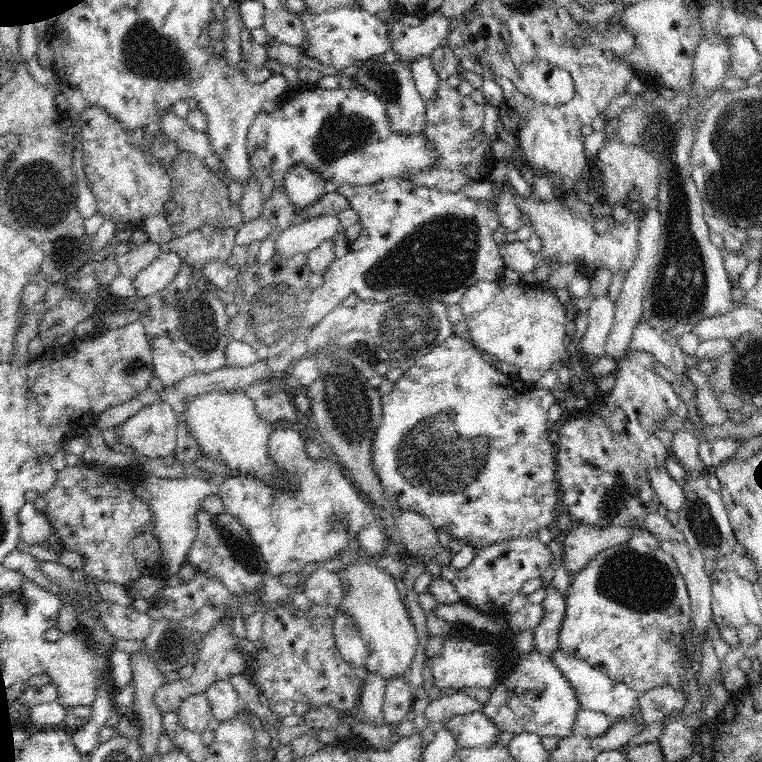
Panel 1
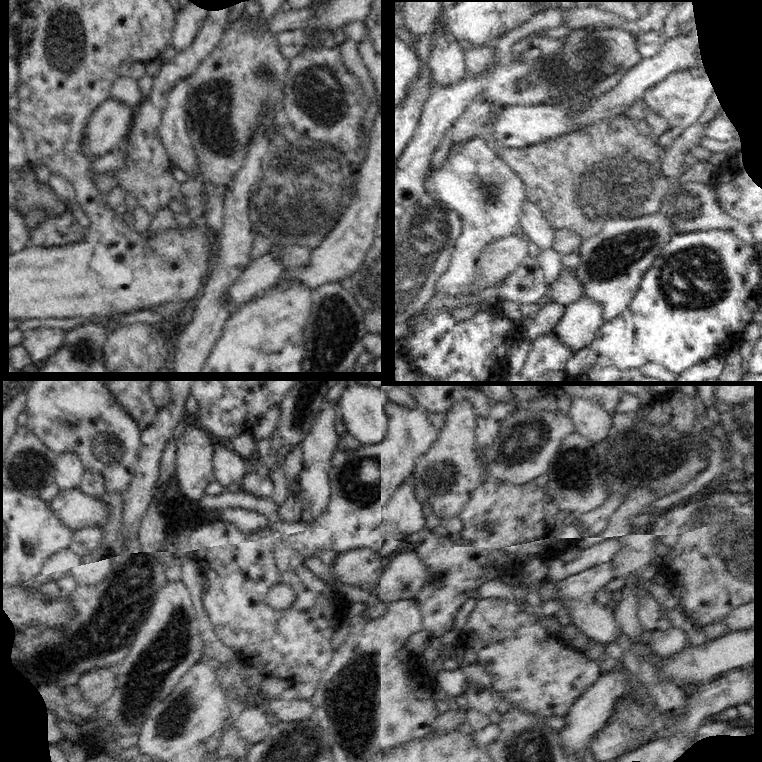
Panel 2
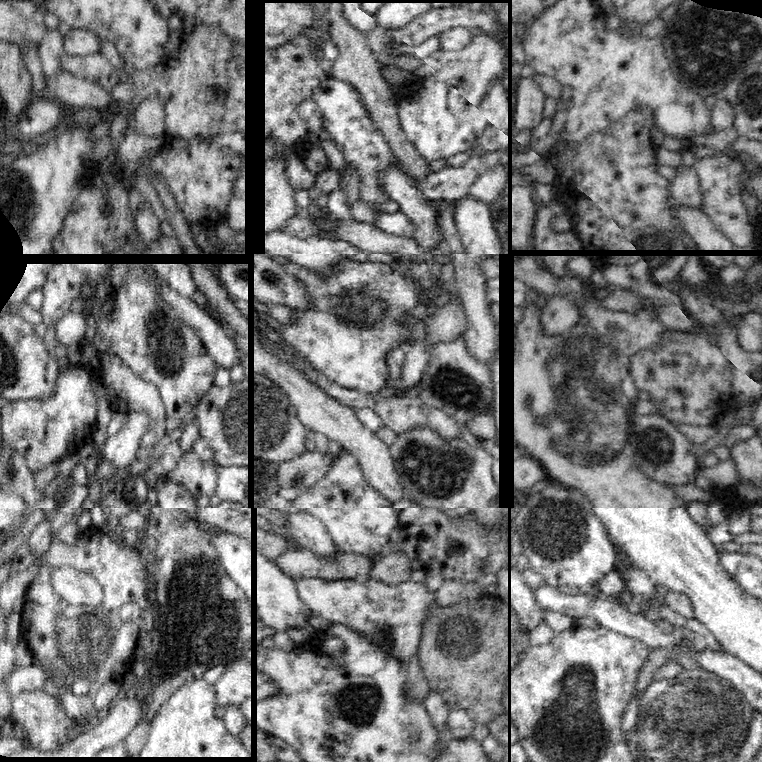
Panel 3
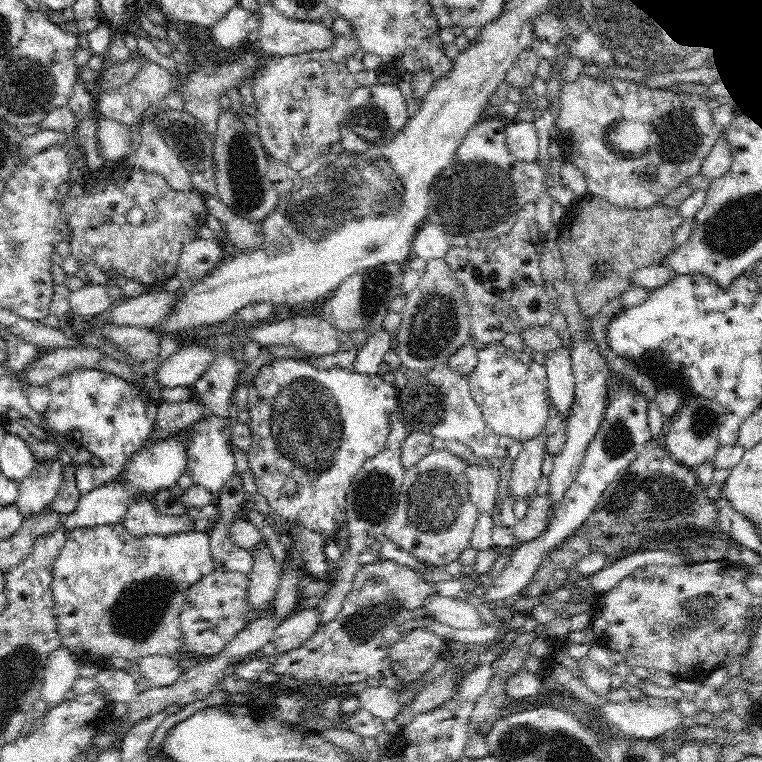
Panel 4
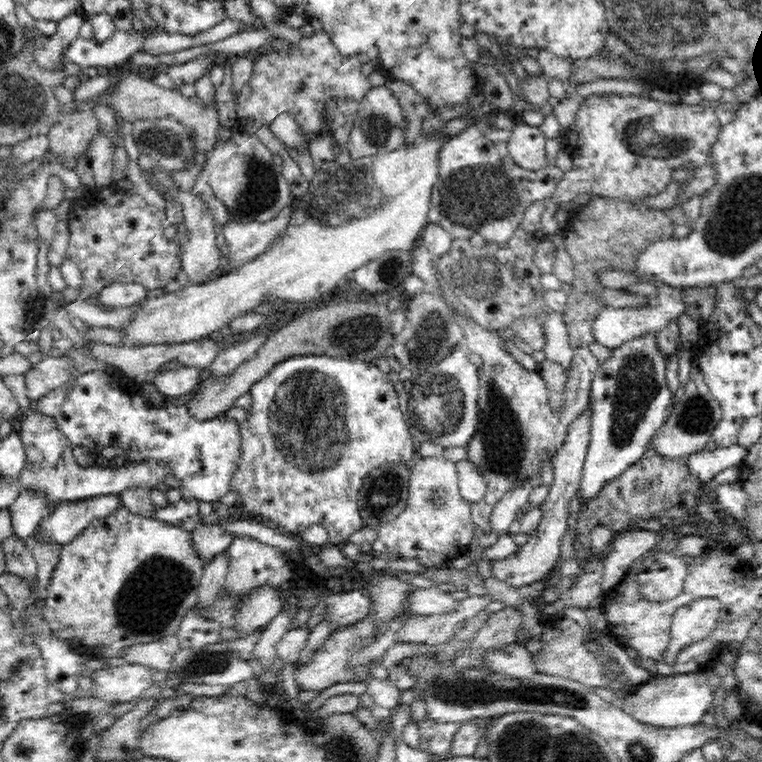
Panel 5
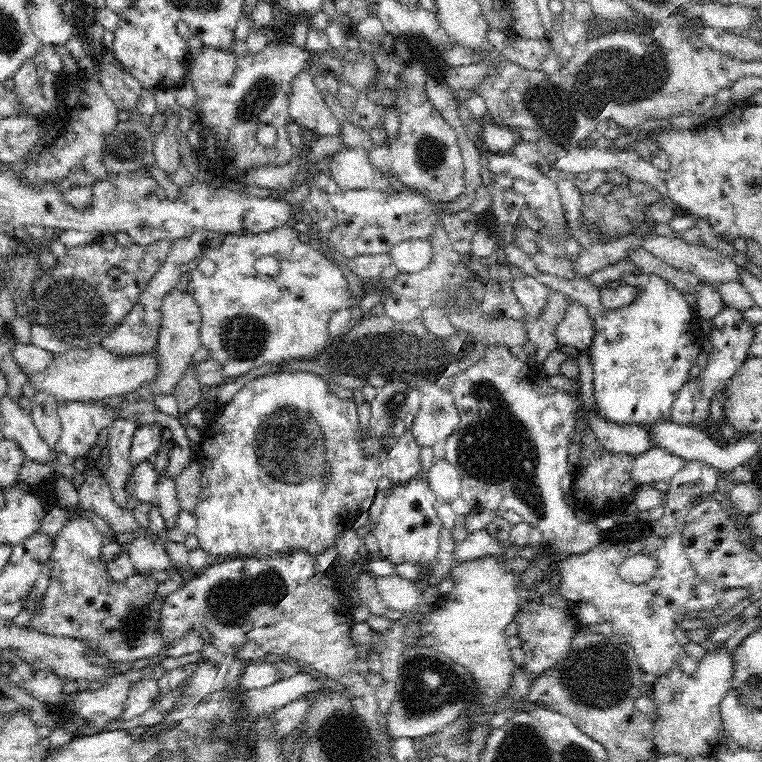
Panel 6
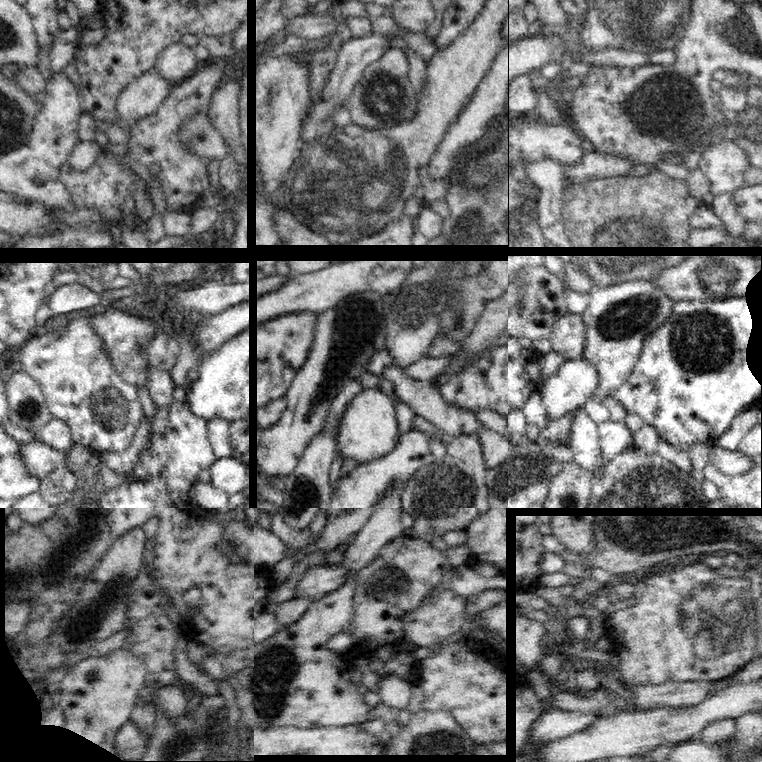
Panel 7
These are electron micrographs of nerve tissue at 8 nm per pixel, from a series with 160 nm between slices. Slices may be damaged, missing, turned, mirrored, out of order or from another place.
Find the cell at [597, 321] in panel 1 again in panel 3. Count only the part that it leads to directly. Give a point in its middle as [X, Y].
[121, 450]

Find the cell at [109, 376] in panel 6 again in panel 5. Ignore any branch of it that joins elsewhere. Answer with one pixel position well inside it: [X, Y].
[354, 213]

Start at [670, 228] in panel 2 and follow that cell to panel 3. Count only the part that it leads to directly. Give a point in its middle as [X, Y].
[391, 617]

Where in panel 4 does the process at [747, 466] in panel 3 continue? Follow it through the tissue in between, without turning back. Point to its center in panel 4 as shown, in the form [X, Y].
[301, 99]

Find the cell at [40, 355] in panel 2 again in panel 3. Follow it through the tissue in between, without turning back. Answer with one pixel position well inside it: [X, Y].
[530, 99]

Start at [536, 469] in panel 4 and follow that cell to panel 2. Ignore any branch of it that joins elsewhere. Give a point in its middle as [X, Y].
[579, 325]

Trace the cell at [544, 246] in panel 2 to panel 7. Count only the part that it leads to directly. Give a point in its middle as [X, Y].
[548, 175]

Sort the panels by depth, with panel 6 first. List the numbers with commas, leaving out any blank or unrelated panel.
6, 1, 5, 4, 3, 7, 2

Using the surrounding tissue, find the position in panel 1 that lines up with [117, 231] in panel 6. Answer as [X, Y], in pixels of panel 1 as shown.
[263, 660]

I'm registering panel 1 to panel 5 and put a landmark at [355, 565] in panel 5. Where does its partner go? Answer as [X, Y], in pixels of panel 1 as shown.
[575, 384]

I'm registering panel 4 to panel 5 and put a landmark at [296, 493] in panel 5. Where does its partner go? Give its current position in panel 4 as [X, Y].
[289, 500]

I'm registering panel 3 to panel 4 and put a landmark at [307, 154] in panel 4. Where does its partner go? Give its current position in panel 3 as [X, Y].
[632, 371]

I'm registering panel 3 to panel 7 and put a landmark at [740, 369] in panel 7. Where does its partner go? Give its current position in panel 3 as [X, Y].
[319, 740]

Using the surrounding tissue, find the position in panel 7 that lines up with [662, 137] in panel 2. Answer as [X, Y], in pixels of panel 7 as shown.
[710, 190]

